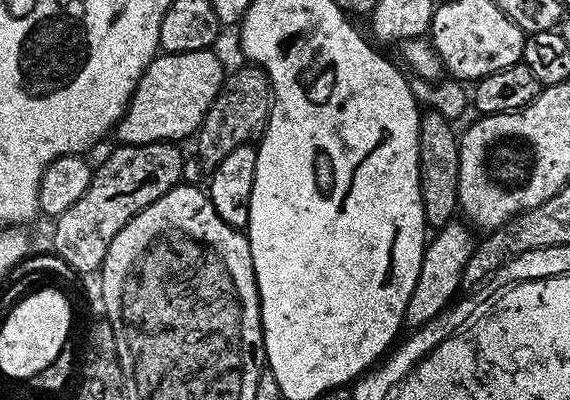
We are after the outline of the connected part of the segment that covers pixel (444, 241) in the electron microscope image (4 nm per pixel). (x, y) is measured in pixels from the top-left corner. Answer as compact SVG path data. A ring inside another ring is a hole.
M452 220L440 227L436 234L426 243L423 249L421 271L418 272L417 284L414 285L413 296L406 305L404 325L408 329L419 329L429 320L443 313L450 302L458 295L457 290L462 287L465 265L469 256L475 250L472 229L461 220Z

